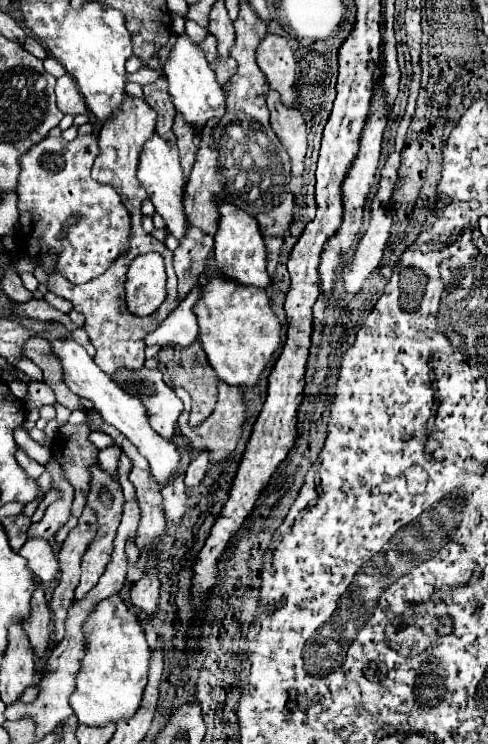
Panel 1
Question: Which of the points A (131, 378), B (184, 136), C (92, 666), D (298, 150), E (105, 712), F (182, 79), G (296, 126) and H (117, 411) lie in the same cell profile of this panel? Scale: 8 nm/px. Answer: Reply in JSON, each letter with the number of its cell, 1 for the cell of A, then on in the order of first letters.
{"A":1,"B":2,"C":3,"D":4,"E":3,"F":5,"G":4,"H":6}

